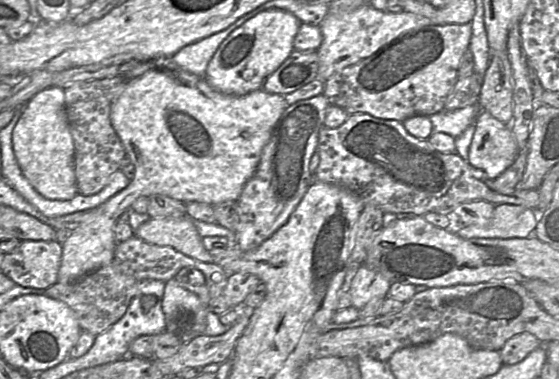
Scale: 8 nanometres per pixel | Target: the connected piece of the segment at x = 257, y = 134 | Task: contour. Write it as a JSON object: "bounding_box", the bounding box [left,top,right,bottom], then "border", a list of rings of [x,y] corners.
{"bounding_box":[58,58,288,283],"border":[[[172,58],[154,62],[153,69],[128,82],[124,91],[113,102],[110,111],[111,124],[126,155],[135,166],[134,178],[127,188],[98,206],[98,217],[93,222],[69,232],[61,243],[58,282],[70,283],[113,261],[118,244],[114,236],[114,225],[119,216],[129,210],[132,203],[141,196],[162,194],[183,203],[195,201],[211,206],[237,201],[245,184],[254,175],[273,129],[288,107],[284,96],[270,94],[262,89],[244,96],[224,94],[213,88],[204,77],[181,69]]]}

